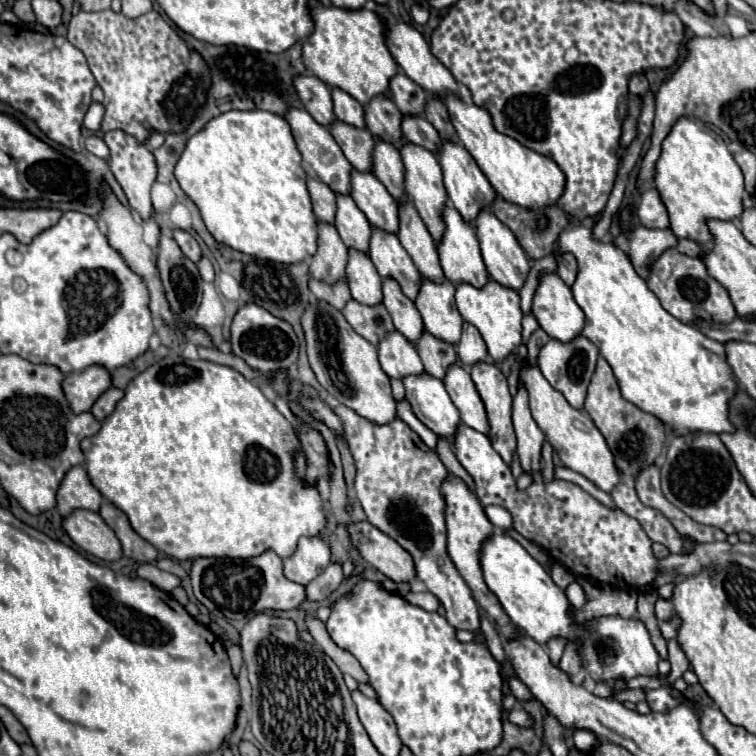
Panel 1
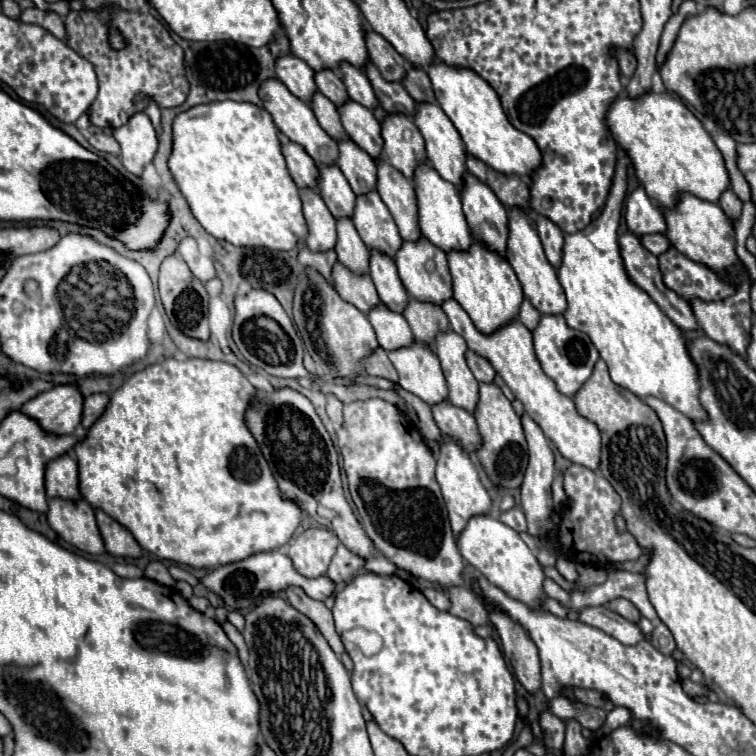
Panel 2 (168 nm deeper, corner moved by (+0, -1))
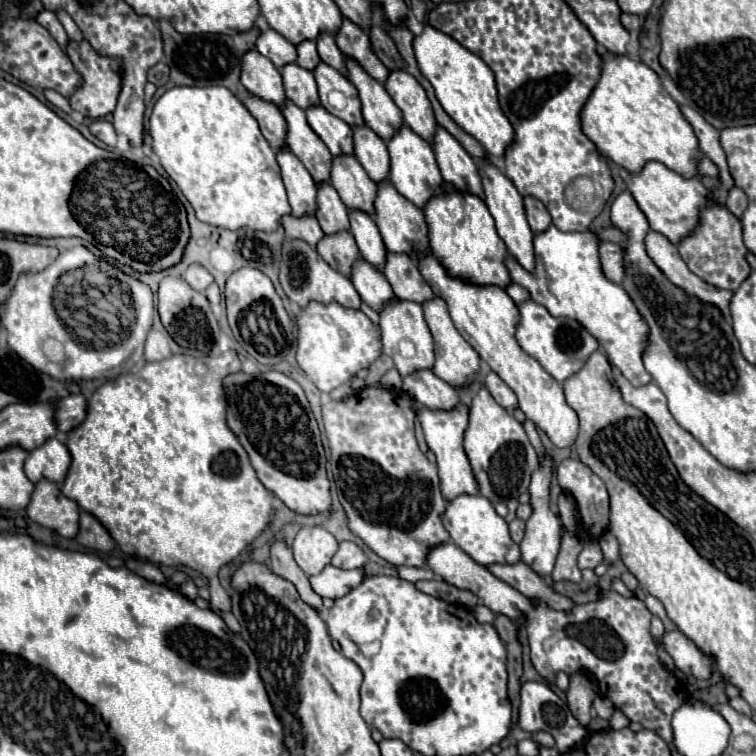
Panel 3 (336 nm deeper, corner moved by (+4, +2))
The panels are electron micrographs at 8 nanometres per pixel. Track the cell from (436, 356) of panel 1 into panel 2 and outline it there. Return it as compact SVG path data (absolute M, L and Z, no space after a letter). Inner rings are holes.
M412 298L408 300L404 308L404 318L408 320L414 338L430 346L434 344L436 334L448 328L448 318L438 304L428 304L428 302L412 300Z

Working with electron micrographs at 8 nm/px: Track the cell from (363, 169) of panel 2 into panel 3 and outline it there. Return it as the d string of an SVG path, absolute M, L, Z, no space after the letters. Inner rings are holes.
M324 107L306 109L306 117L312 131L324 141L324 145L330 149L334 157L354 155L352 129L344 121L340 121L338 117L332 117Z

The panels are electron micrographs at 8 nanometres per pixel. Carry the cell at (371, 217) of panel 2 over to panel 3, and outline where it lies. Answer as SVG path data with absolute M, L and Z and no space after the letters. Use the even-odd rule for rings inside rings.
M334 157L330 183L350 211L362 211L374 217L374 199L378 187L364 173L356 157Z

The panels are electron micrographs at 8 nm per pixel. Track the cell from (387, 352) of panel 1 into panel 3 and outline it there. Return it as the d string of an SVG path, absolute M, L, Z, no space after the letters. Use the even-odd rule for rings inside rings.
M360 259L354 265L352 283L354 283L360 299L376 313L380 313L390 301L394 301L394 293L392 293L392 287L388 285L386 277L382 273L378 273L376 269L372 269L372 265L368 265L364 259Z

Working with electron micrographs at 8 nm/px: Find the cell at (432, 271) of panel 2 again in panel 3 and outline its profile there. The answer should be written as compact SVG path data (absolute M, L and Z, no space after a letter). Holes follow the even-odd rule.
M384 181L378 185L378 197L376 197L376 225L380 229L380 235L384 239L384 245L390 253L404 253L412 257L412 253L426 253L428 251L428 223L424 219L424 213L416 209L410 201L406 201L390 181Z

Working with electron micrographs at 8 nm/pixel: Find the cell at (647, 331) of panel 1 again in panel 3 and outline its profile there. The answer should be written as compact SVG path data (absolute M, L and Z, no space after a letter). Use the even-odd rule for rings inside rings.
M554 225L534 235L534 253L536 253L536 271L528 273L508 257L506 265L512 273L512 279L530 291L532 301L544 305L554 317L576 319L606 351L608 361L636 387L652 383L652 375L642 363L642 353L650 345L650 327L636 309L632 297L618 283L612 283L600 263L600 239L596 231L570 231L564 233Z

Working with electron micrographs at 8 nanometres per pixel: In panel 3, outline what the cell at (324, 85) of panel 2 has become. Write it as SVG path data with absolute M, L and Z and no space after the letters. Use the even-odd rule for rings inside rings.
M304 41L304 43L300 43L298 47L296 47L296 51L298 51L298 65L300 67L304 67L304 69L308 69L308 71L314 71L316 67L318 67L318 63L320 63L320 55L318 55L318 51L316 51L316 43L314 41Z

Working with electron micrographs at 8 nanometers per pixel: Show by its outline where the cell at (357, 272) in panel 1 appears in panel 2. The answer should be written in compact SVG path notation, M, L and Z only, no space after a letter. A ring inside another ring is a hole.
M344 216L336 220L336 232L338 232L338 240L336 240L336 248L334 252L338 254L338 260L350 268L356 274L366 274L368 272L368 248L366 244L360 240L352 218Z

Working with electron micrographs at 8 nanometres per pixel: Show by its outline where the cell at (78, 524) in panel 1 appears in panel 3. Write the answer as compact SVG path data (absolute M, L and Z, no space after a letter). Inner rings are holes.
M38 481L26 513L32 521L56 531L62 537L74 539L80 527L80 507L76 501L62 495L52 481Z

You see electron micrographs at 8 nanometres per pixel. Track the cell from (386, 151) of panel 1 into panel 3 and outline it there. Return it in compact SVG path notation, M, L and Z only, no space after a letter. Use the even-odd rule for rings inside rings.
M320 63L314 69L314 77L318 83L318 93L322 107L348 123L350 127L360 127L364 125L362 109L360 109L360 97L356 87L344 79L336 69Z

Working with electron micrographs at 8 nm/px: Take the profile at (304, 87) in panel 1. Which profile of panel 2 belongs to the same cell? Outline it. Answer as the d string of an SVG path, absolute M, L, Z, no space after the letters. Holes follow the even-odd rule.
M284 54L284 56L276 58L274 70L276 70L278 80L282 80L294 96L308 102L312 98L312 94L316 92L314 70L304 60L300 60L298 56Z

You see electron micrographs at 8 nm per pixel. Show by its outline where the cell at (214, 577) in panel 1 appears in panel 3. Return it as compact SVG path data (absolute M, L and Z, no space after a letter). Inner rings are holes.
M328 565L322 573L310 577L310 585L320 597L336 599L336 597L342 597L344 593L348 593L352 587L356 587L362 581L362 577L364 577L362 569L346 571L346 569Z

